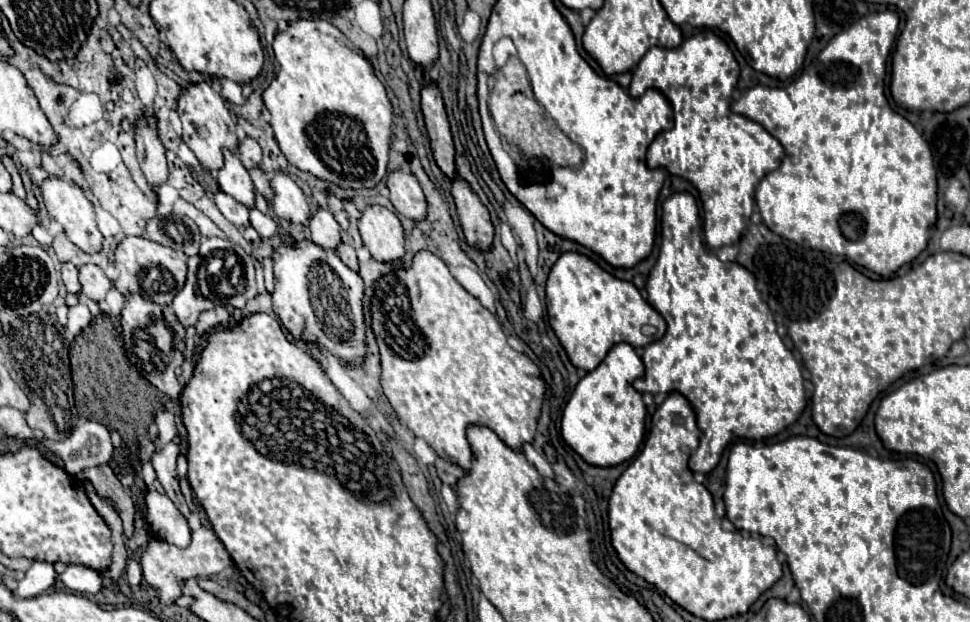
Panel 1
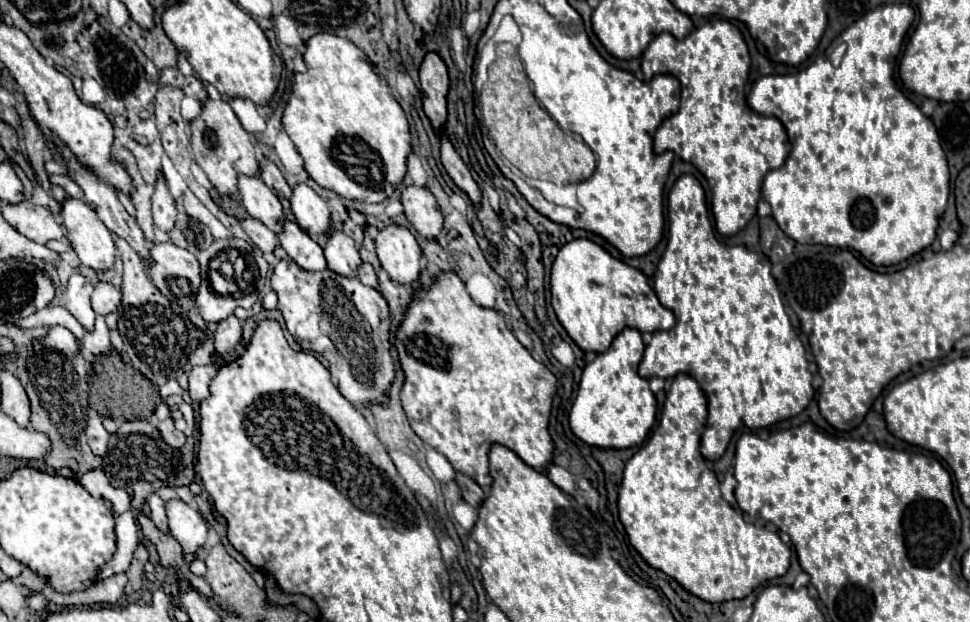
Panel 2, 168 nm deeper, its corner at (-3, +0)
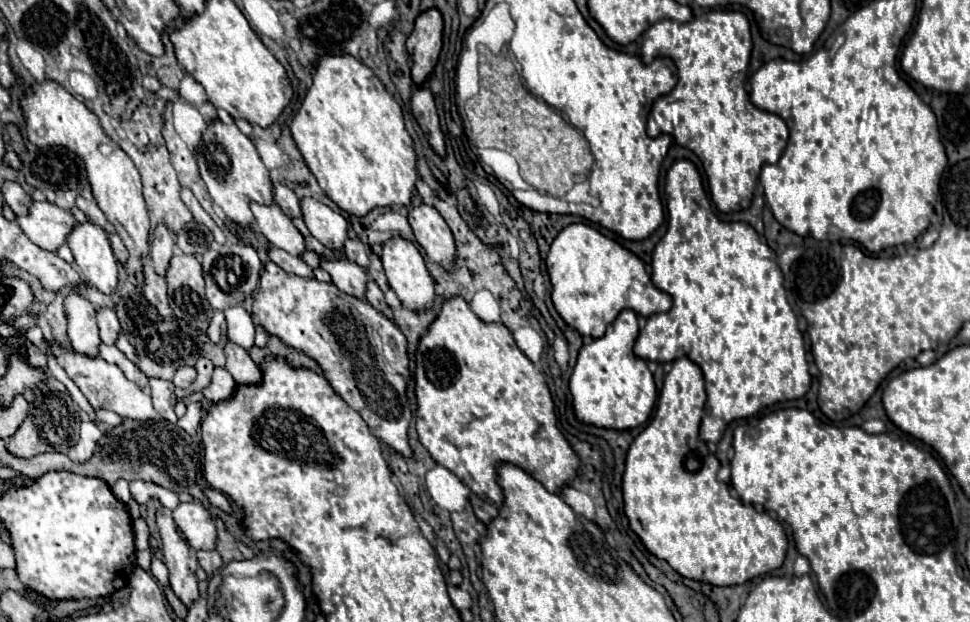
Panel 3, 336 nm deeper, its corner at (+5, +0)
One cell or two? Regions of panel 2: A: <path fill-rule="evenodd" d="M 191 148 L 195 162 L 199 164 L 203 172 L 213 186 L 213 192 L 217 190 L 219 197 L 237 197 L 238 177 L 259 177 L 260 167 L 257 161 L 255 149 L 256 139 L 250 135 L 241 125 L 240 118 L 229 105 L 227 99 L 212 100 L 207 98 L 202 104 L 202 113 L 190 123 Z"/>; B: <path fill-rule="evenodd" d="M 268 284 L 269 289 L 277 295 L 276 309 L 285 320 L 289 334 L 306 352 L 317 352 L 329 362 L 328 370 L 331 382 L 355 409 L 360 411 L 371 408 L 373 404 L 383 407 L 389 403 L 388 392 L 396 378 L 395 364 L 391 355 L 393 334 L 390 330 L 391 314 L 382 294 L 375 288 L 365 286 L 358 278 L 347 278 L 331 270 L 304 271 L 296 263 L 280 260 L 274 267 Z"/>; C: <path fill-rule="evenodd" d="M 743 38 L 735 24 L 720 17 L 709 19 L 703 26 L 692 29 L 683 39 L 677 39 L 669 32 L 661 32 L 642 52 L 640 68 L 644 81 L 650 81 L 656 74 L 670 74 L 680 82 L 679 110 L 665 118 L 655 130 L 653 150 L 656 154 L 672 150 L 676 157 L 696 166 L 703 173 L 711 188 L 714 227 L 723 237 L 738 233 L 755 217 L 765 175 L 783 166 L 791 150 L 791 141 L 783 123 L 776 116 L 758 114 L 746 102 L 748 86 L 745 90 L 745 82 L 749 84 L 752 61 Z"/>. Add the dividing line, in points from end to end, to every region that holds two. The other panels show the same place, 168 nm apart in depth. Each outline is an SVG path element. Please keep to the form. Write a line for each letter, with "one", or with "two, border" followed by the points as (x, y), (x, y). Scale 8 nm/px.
A: one
B: one
C: one

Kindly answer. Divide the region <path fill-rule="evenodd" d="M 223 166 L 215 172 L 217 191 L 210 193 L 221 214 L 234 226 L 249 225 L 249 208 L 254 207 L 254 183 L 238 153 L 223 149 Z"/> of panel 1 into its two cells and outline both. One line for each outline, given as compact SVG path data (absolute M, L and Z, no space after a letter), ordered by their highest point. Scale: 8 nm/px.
M223 149L223 166L215 172L217 187L225 194L233 196L244 206L254 207L254 183L248 169L242 164L238 153Z
M219 188L214 193L210 193L212 201L216 204L221 214L234 226L243 227L249 225L249 209L238 202L233 196L225 194Z

